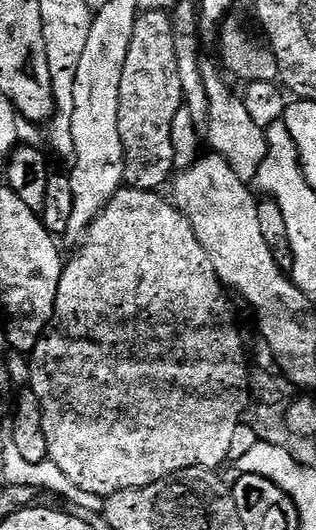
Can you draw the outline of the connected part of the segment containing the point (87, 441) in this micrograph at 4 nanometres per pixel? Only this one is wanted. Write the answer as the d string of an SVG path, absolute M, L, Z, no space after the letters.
M121 189L116 192L115 197L108 202L106 209L96 220L93 221L88 229L86 238L83 240L80 255L76 255L71 260L67 260L64 272L60 278L60 287L56 291L54 300L54 310L52 311L52 322L48 324L48 330L41 337L39 345L30 352L30 364L32 368L32 379L30 389L38 397L40 408L42 409L42 429L46 433L46 445L48 446L48 457L70 481L74 481L77 491L94 493L105 497L118 493L122 489L138 489L139 487L148 487L151 483L157 483L163 479L169 478L191 467L206 467L209 469L220 469L220 466L228 459L228 454L232 451L232 442L236 439L236 426L241 426L246 400L248 398L248 388L250 386L250 370L244 364L244 343L240 340L240 331L232 324L232 307L228 304L226 288L220 282L218 273L214 265L209 261L206 249L198 245L198 237L194 237L194 229L190 221L186 221L184 214L178 210L171 202L163 199L163 194L154 191L138 191L135 189Z

